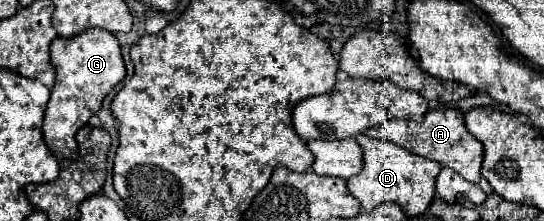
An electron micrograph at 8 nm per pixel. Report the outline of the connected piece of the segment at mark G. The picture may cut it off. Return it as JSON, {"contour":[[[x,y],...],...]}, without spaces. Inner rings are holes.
{"contour":[[[90,30],[72,38],[56,38],[50,44],[50,60],[56,68],[56,84],[50,92],[44,114],[42,136],[56,158],[78,158],[76,132],[94,116],[108,92],[124,80],[126,66],[120,54],[120,44],[108,30]]]}

